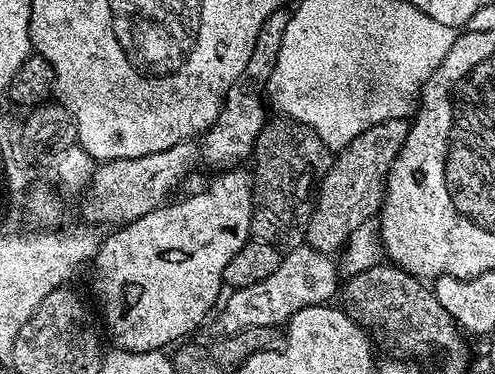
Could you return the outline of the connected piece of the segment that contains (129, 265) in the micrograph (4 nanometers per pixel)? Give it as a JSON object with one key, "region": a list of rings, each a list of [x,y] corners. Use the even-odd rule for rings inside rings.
{"region":[[[238,166],[220,171],[216,175],[219,177],[212,179],[203,192],[184,195],[176,204],[164,203],[145,214],[145,218],[116,227],[112,231],[115,233],[100,243],[93,257],[95,273],[91,276],[91,288],[103,311],[106,335],[115,339],[116,349],[124,352],[166,349],[166,344],[174,345],[190,337],[187,335],[210,314],[211,307],[213,312],[220,303],[219,291],[225,288],[225,266],[229,266],[229,258],[233,258],[251,236],[251,172],[242,170]]]}

